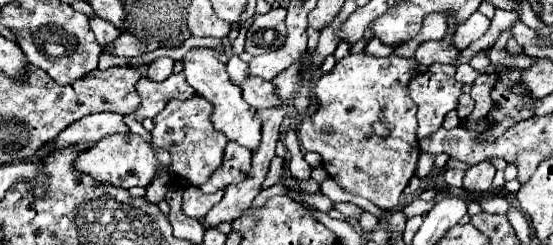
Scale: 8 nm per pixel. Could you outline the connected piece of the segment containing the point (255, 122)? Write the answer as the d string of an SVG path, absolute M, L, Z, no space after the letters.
M192 48L184 58L184 76L186 82L204 98L208 98L214 104L214 128L218 128L220 132L226 134L228 140L238 142L240 146L246 146L250 150L254 150L260 144L260 128L262 122L256 116L256 110L250 108L250 104L246 104L246 100L242 98L242 88L238 88L236 84L232 84L226 66L218 60L216 52L212 48Z

